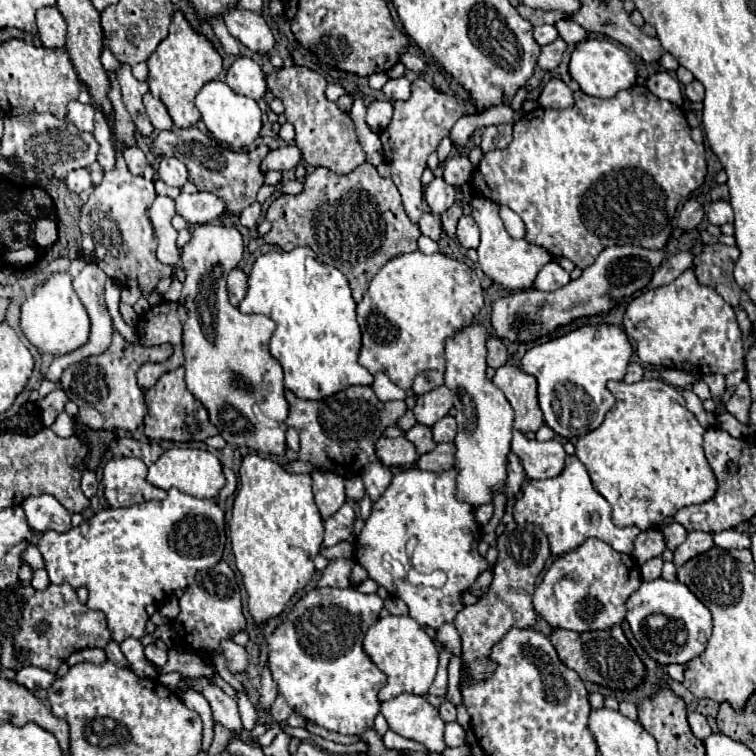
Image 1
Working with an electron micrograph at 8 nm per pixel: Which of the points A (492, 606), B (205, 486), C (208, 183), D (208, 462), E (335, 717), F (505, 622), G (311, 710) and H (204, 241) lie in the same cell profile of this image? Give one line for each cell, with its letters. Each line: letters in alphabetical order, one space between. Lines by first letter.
A F
B D
C
E G
H

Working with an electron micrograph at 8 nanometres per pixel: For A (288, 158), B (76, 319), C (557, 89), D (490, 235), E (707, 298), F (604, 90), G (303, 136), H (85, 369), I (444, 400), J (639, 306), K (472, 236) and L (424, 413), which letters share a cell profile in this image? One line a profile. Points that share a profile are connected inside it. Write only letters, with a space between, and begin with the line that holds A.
A
B
C
D
E J
F
G
H
I L
K

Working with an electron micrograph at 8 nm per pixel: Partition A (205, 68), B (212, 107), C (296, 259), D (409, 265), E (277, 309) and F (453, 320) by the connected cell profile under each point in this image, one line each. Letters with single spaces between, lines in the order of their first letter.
A
B
C E
D F

